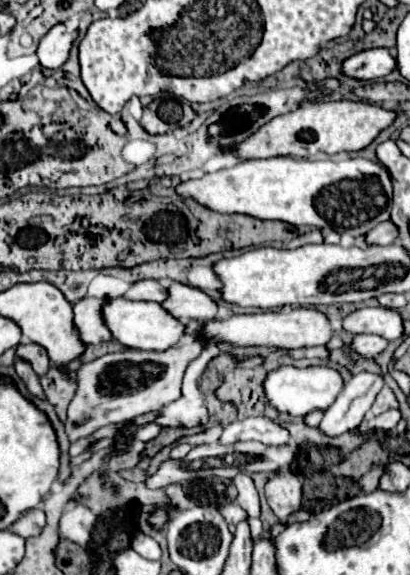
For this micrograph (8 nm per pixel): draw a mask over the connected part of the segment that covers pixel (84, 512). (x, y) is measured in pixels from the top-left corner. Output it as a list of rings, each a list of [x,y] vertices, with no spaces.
[[[74,505],[60,519],[62,537],[86,547],[92,539],[92,529],[96,523],[96,515],[86,505]]]

